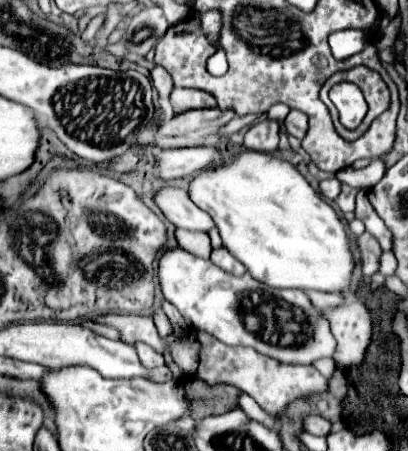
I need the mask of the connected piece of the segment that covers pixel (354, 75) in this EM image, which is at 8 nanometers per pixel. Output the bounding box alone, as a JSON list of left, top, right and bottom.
[320,66,390,142]

